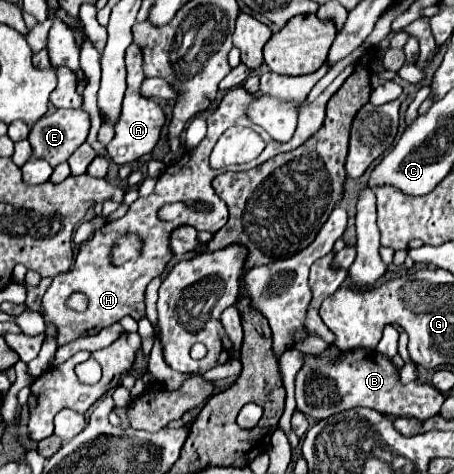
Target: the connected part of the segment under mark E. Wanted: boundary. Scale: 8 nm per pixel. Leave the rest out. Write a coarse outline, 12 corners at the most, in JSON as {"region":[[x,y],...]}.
{"region":[[57,110],[31,126],[33,156],[51,166],[87,140],[89,114]]}

